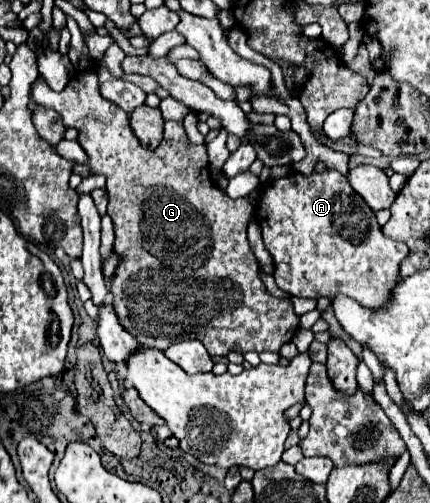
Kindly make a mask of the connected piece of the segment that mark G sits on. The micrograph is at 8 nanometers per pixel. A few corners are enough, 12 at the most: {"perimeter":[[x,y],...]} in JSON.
{"perimeter":[[96,71],[54,109],[106,177],[142,347],[280,351],[298,329],[184,125],[144,149]]}

